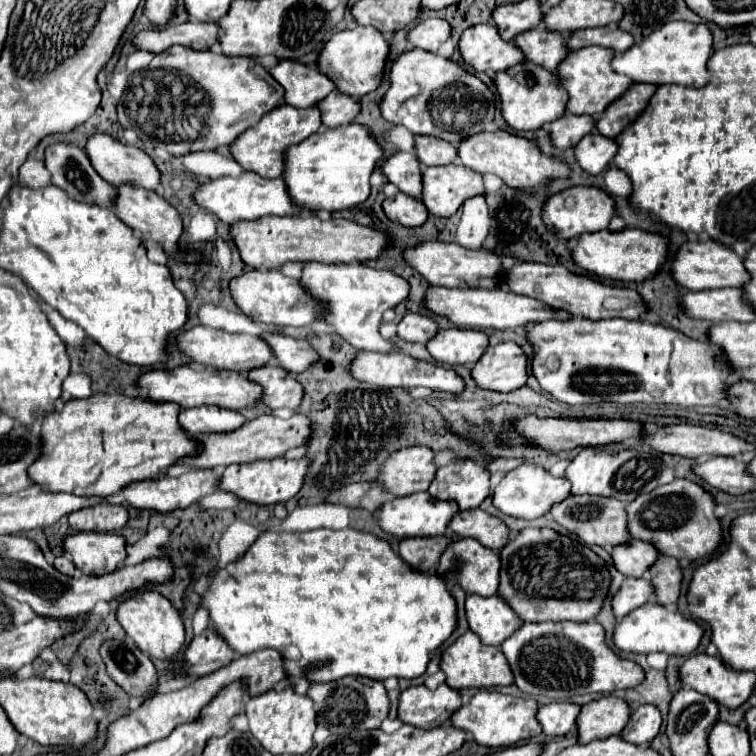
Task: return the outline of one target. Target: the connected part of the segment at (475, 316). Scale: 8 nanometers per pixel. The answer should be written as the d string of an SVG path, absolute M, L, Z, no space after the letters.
M429 286L423 298L423 308L427 308L435 316L449 318L459 328L523 328L529 322L543 322L543 320L569 320L571 314L565 314L563 310L549 310L545 304L517 296L513 292L507 292L503 288L467 288L467 290L449 290L443 286Z

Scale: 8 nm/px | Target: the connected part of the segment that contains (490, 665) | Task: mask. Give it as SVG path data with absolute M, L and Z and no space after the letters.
M465 632L459 636L441 656L439 668L447 676L447 686L453 690L461 688L495 688L495 686L509 686L513 682L513 674L509 670L509 664L505 662L505 656L501 654L501 648L495 646L481 646L481 640L473 632Z

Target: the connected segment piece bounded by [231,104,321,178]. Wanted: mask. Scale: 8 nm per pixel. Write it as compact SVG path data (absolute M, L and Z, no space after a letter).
M281 104L273 108L269 114L265 114L255 126L247 128L241 136L237 136L237 140L231 144L231 154L243 170L257 172L259 176L265 176L265 178L277 178L281 176L281 170L283 170L281 154L289 146L309 138L319 128L321 128L321 114L315 106L311 106L309 110L293 110L291 106Z

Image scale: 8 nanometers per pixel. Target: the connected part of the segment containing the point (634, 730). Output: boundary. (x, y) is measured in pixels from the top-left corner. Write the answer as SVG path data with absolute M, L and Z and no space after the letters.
M639 706L633 710L627 726L621 730L621 738L631 744L649 744L661 728L661 714L657 706Z

